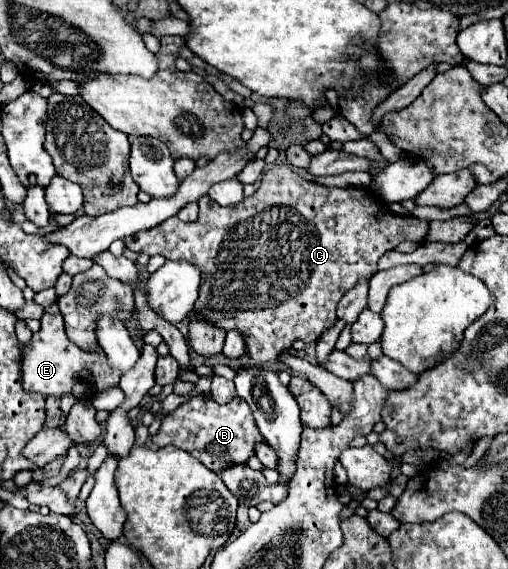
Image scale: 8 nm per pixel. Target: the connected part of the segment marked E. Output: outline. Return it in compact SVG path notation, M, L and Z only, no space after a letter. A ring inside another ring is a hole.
M57 303L49 305L41 317L41 329L33 333L31 341L27 345L19 343L21 347L21 381L23 389L27 393L39 393L43 397L63 397L63 395L73 395L73 385L83 381L87 383L91 395L97 395L101 391L113 389L119 385L119 373L113 371L107 363L107 355L103 353L101 347L93 351L85 351L77 347L75 343L69 341L65 335L65 325L63 317L59 313Z

